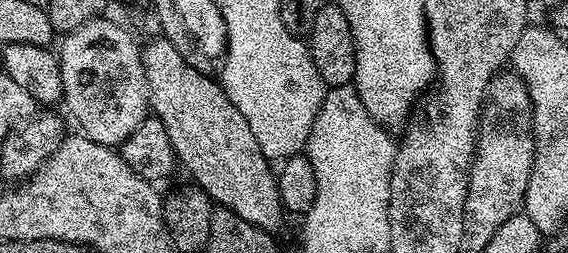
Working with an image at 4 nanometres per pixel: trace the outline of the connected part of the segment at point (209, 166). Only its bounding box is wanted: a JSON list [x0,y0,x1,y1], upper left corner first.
[141,37,287,233]

